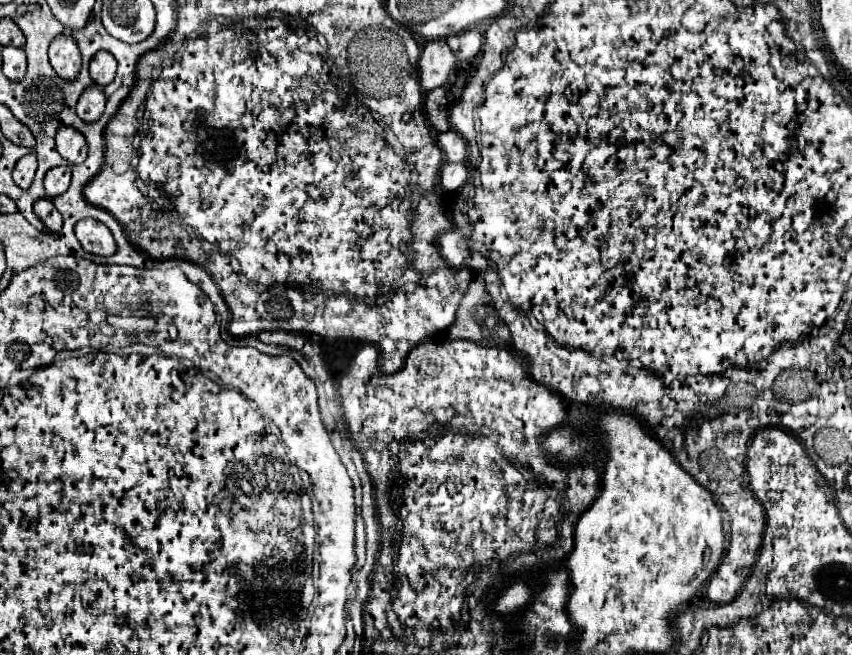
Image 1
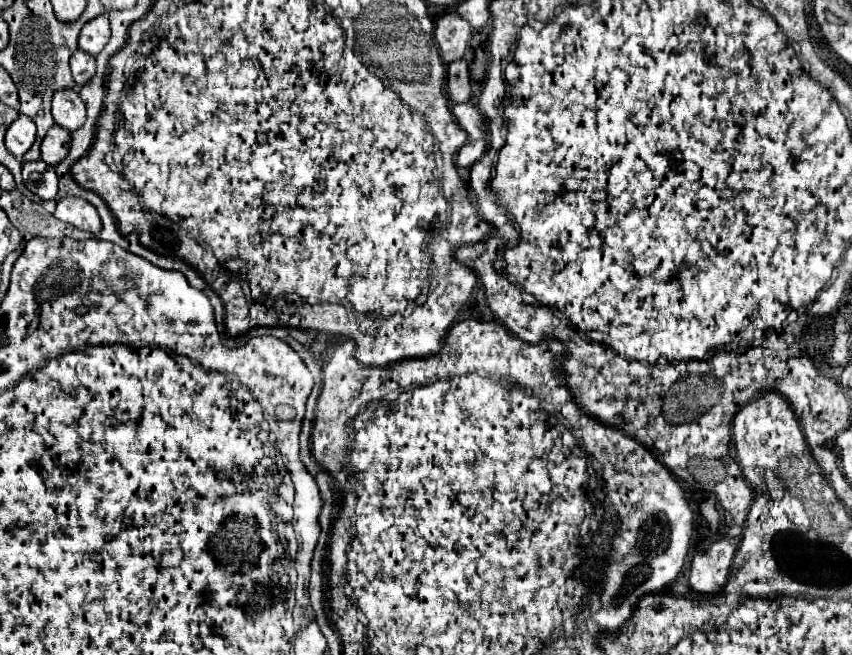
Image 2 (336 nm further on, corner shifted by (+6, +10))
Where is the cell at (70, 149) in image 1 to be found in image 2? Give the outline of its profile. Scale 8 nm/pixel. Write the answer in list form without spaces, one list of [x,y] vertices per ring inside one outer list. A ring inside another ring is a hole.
[[[62,89],[54,93],[52,117],[56,125],[66,131],[76,131],[86,121],[86,105],[82,103],[76,89]]]

